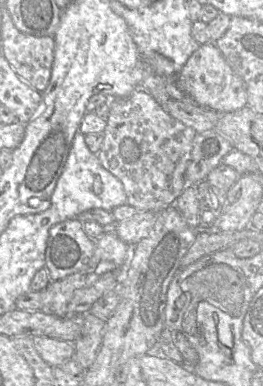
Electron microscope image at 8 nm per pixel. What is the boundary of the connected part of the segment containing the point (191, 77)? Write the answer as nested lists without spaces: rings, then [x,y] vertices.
[[[214,42],[201,44],[177,72],[181,89],[196,104],[217,113],[227,113],[246,106],[247,95],[241,78],[232,70]]]

